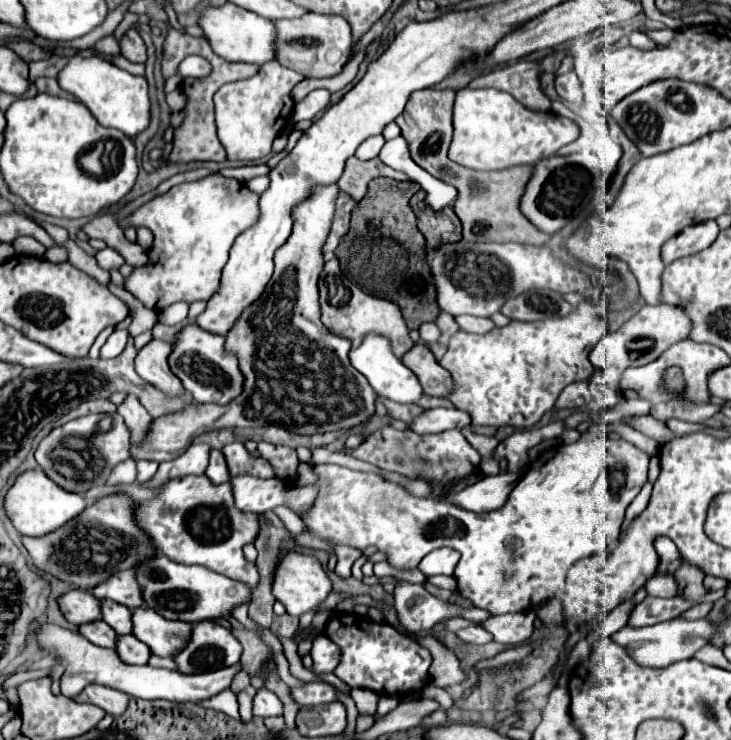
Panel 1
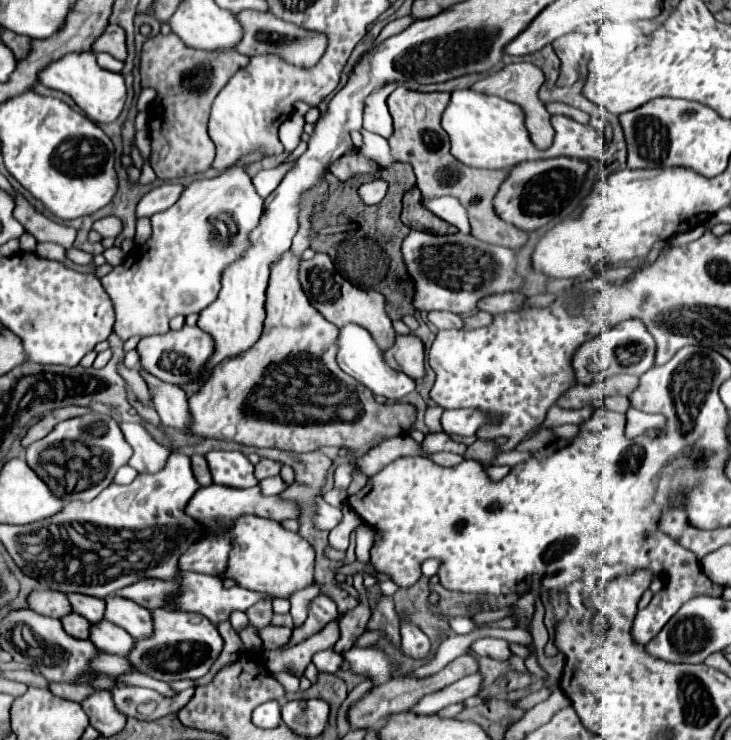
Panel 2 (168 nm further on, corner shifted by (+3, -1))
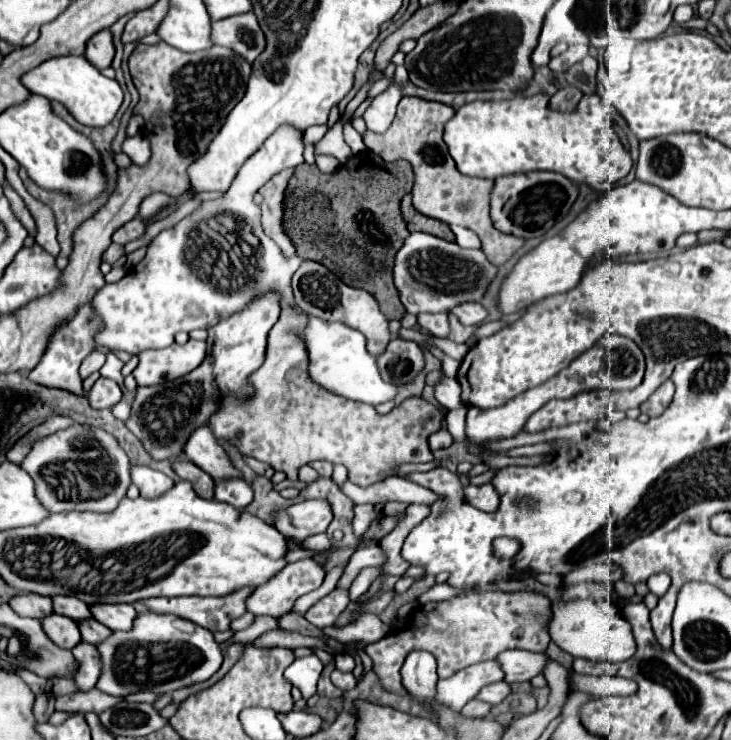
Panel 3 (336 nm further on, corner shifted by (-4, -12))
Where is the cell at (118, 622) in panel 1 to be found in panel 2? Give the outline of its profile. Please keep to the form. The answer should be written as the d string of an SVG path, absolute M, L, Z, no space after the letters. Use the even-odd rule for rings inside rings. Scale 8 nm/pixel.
M68 595L68 599L72 599L72 607L74 613L86 617L90 623L100 623L104 619L104 609L106 609L106 601L98 599L98 597L88 597L88 595Z

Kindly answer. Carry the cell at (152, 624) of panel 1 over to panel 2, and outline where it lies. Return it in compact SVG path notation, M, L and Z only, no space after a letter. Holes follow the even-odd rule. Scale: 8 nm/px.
M110 595L106 599L106 621L122 627L138 641L154 635L152 611L136 605L134 601L124 601L116 595Z

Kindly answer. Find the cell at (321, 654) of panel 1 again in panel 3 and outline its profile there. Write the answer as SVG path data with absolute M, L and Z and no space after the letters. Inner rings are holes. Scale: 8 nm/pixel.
M333 670L331 680L333 680L333 684L335 684L337 688L341 688L343 692L345 692L345 690L353 690L353 688L355 688L355 676L353 676L353 674L349 674L349 672L345 674L345 672Z

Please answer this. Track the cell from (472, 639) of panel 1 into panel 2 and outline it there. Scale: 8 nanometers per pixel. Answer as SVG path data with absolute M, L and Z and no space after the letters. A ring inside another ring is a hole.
M480 637L472 643L470 649L478 655L486 655L492 659L508 659L512 655L508 649L508 643L504 639L496 639L496 637Z

